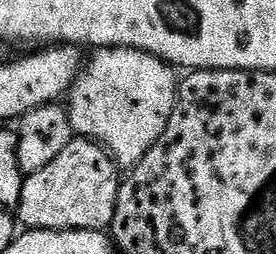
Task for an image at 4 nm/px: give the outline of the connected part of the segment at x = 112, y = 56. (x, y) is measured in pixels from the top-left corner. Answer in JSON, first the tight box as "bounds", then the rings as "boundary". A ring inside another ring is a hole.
{"bounds":[66,47,177,168],"boundary":[[[102,47],[91,52],[80,76],[72,83],[72,89],[66,96],[66,106],[70,125],[77,136],[99,143],[121,168],[135,167],[142,157],[162,137],[170,113],[174,113],[177,88],[168,87],[169,64],[156,55],[151,55],[129,47]]]}

